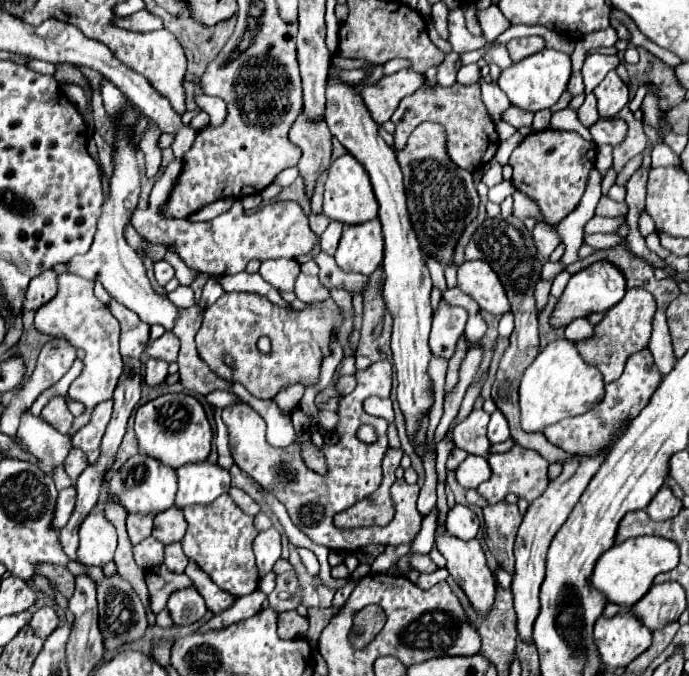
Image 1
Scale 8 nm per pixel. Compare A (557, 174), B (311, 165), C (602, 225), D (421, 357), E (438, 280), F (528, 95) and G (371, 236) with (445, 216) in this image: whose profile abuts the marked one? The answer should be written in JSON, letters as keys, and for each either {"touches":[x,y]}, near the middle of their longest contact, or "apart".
{"A":"apart","B":"apart","C":"apart","D":{"touches":[406,206]},"E":{"touches":[435,259]},"F":"apart","G":"apart"}

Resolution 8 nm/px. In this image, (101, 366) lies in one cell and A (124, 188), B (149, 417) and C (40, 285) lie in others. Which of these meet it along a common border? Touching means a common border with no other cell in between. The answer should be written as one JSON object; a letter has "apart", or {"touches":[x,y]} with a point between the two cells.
{"A":{"touches":[80,276]},"B":"apart","C":{"touches":[52,297]}}

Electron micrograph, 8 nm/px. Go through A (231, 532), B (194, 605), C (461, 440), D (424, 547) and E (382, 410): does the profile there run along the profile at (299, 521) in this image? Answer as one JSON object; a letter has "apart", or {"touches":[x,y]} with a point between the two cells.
{"A":"apart","B":"apart","C":"apart","D":{"touches":[419,530]},"E":{"touches":[370,413]}}

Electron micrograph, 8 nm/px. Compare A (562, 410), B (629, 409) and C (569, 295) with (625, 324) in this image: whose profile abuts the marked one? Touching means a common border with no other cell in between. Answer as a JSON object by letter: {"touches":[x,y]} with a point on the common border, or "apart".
{"A":{"touches":[588,363]},"B":{"touches":[625,364]},"C":{"touches":[616,303]}}

